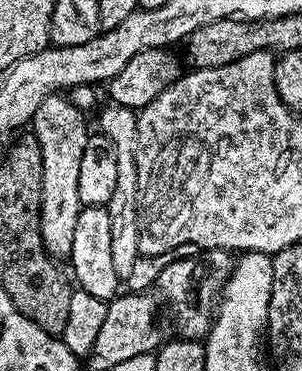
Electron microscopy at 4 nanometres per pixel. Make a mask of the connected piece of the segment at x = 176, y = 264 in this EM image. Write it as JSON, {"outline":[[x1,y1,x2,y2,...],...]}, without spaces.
{"outline":[[199,250,198,252,191,252,195,254,187,254,184,256,184,258,178,258,179,256,172,257,171,262,165,266,159,273,159,277,157,279,157,290,158,293,161,295,163,293,162,301,165,303,167,301,167,306,169,309,171,309,171,318,173,321,175,321,175,330,180,339,185,342,203,342,204,339,206,339,207,334,211,329,213,328,213,324,215,323,215,316,219,313,219,303,221,301,221,295,223,292,224,286,227,285,228,280,231,278,231,272,233,269,233,254,232,251,229,250]]}

